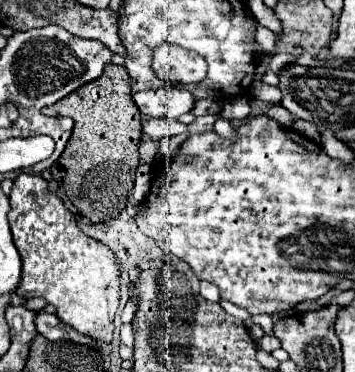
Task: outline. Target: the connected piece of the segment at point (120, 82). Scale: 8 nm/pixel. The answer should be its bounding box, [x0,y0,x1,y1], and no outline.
[41,64,141,222]

